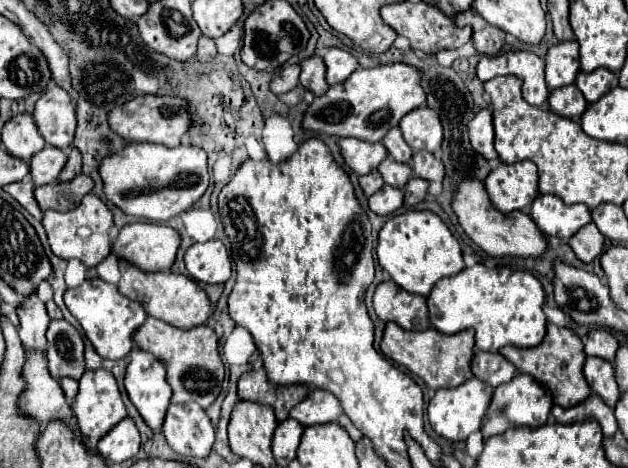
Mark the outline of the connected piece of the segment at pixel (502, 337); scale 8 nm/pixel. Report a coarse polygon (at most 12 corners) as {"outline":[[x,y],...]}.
{"outline":[[482,263],[440,279],[430,323],[476,349],[536,347],[544,289]]}

